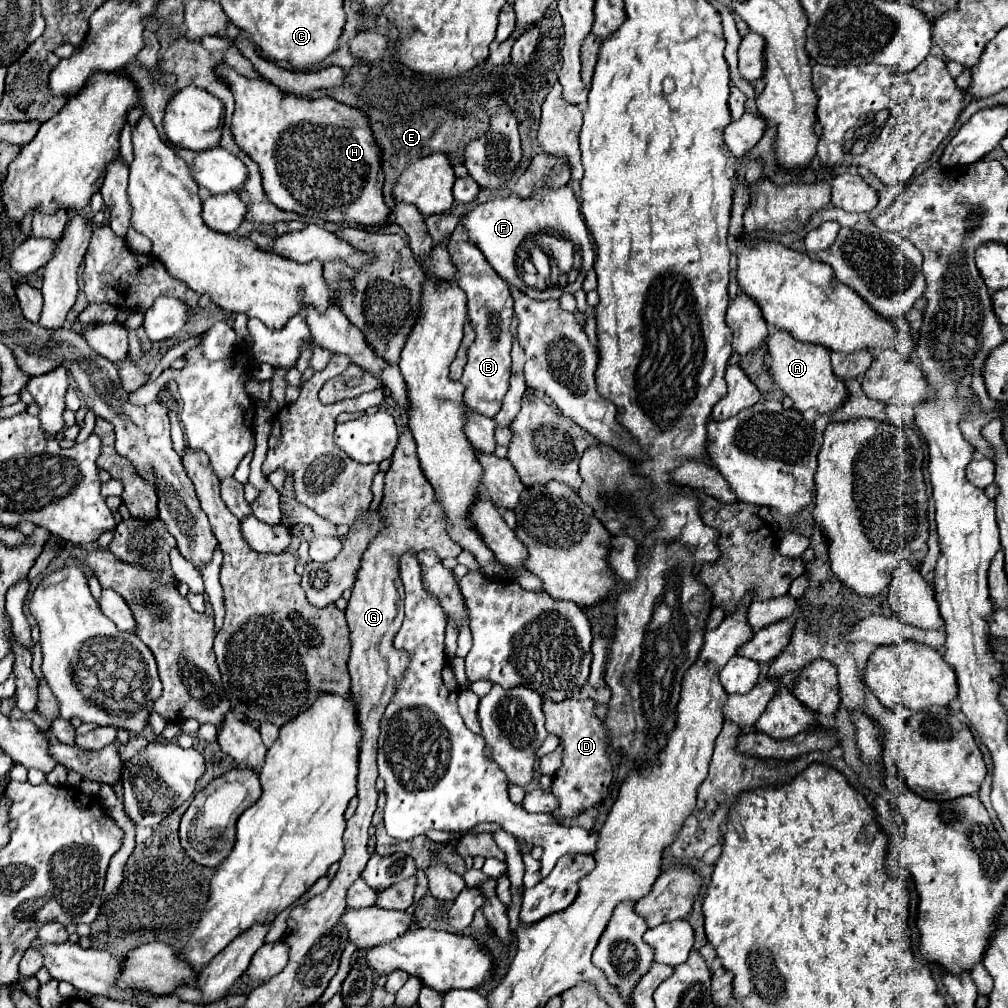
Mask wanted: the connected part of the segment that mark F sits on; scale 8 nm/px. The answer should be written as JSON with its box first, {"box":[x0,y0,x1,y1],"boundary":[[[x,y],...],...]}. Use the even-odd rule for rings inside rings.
{"box":[458,186,594,300],"boundary":[[[540,186],[536,190],[536,194],[528,200],[522,200],[518,196],[506,196],[506,198],[494,198],[490,202],[478,204],[476,208],[472,208],[468,214],[464,214],[458,224],[464,228],[464,232],[468,234],[470,242],[476,244],[480,248],[480,252],[484,254],[486,262],[510,284],[514,284],[516,288],[520,288],[526,296],[536,298],[536,300],[552,300],[552,298],[560,298],[564,292],[576,292],[582,286],[582,280],[586,276],[586,272],[592,268],[594,264],[594,242],[592,236],[580,216],[580,208],[578,202],[574,198],[574,192],[570,190],[570,186],[562,186],[558,190],[550,190]],[[542,232],[554,232],[562,238],[572,240],[580,250],[582,250],[582,268],[580,274],[576,278],[576,282],[568,284],[566,288],[548,288],[548,290],[536,290],[526,286],[524,282],[520,282],[520,274],[516,272],[516,248],[520,248],[524,244],[524,240],[528,240],[530,236],[538,236]]]}

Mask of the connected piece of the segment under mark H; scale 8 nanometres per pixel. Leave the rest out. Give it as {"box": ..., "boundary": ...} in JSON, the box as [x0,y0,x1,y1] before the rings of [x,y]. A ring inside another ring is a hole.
{"box":[216,40,388,224],"boundary":[[[234,40],[232,46],[236,46],[254,64],[260,76],[270,80],[244,78],[228,64],[220,64],[216,68],[236,98],[236,110],[232,116],[234,140],[260,166],[264,192],[270,202],[280,210],[334,224],[386,224],[388,206],[382,196],[382,158],[368,124],[368,116],[358,108],[340,104],[328,96],[302,100],[312,98],[312,92],[344,84],[346,70],[330,66],[314,74],[296,74],[258,56],[248,40]]]}

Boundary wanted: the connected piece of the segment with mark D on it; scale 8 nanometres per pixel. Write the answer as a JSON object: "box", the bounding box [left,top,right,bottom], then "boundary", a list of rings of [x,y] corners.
{"box":[544,700,612,820],"boundary":[[[544,700],[544,716],[546,730],[560,736],[564,746],[564,758],[560,770],[552,778],[552,794],[560,800],[556,812],[552,812],[558,820],[576,816],[580,810],[600,804],[608,796],[608,786],[612,782],[612,762],[608,758],[608,734],[606,726],[600,718],[596,718],[594,700],[564,700],[552,702]]]}

